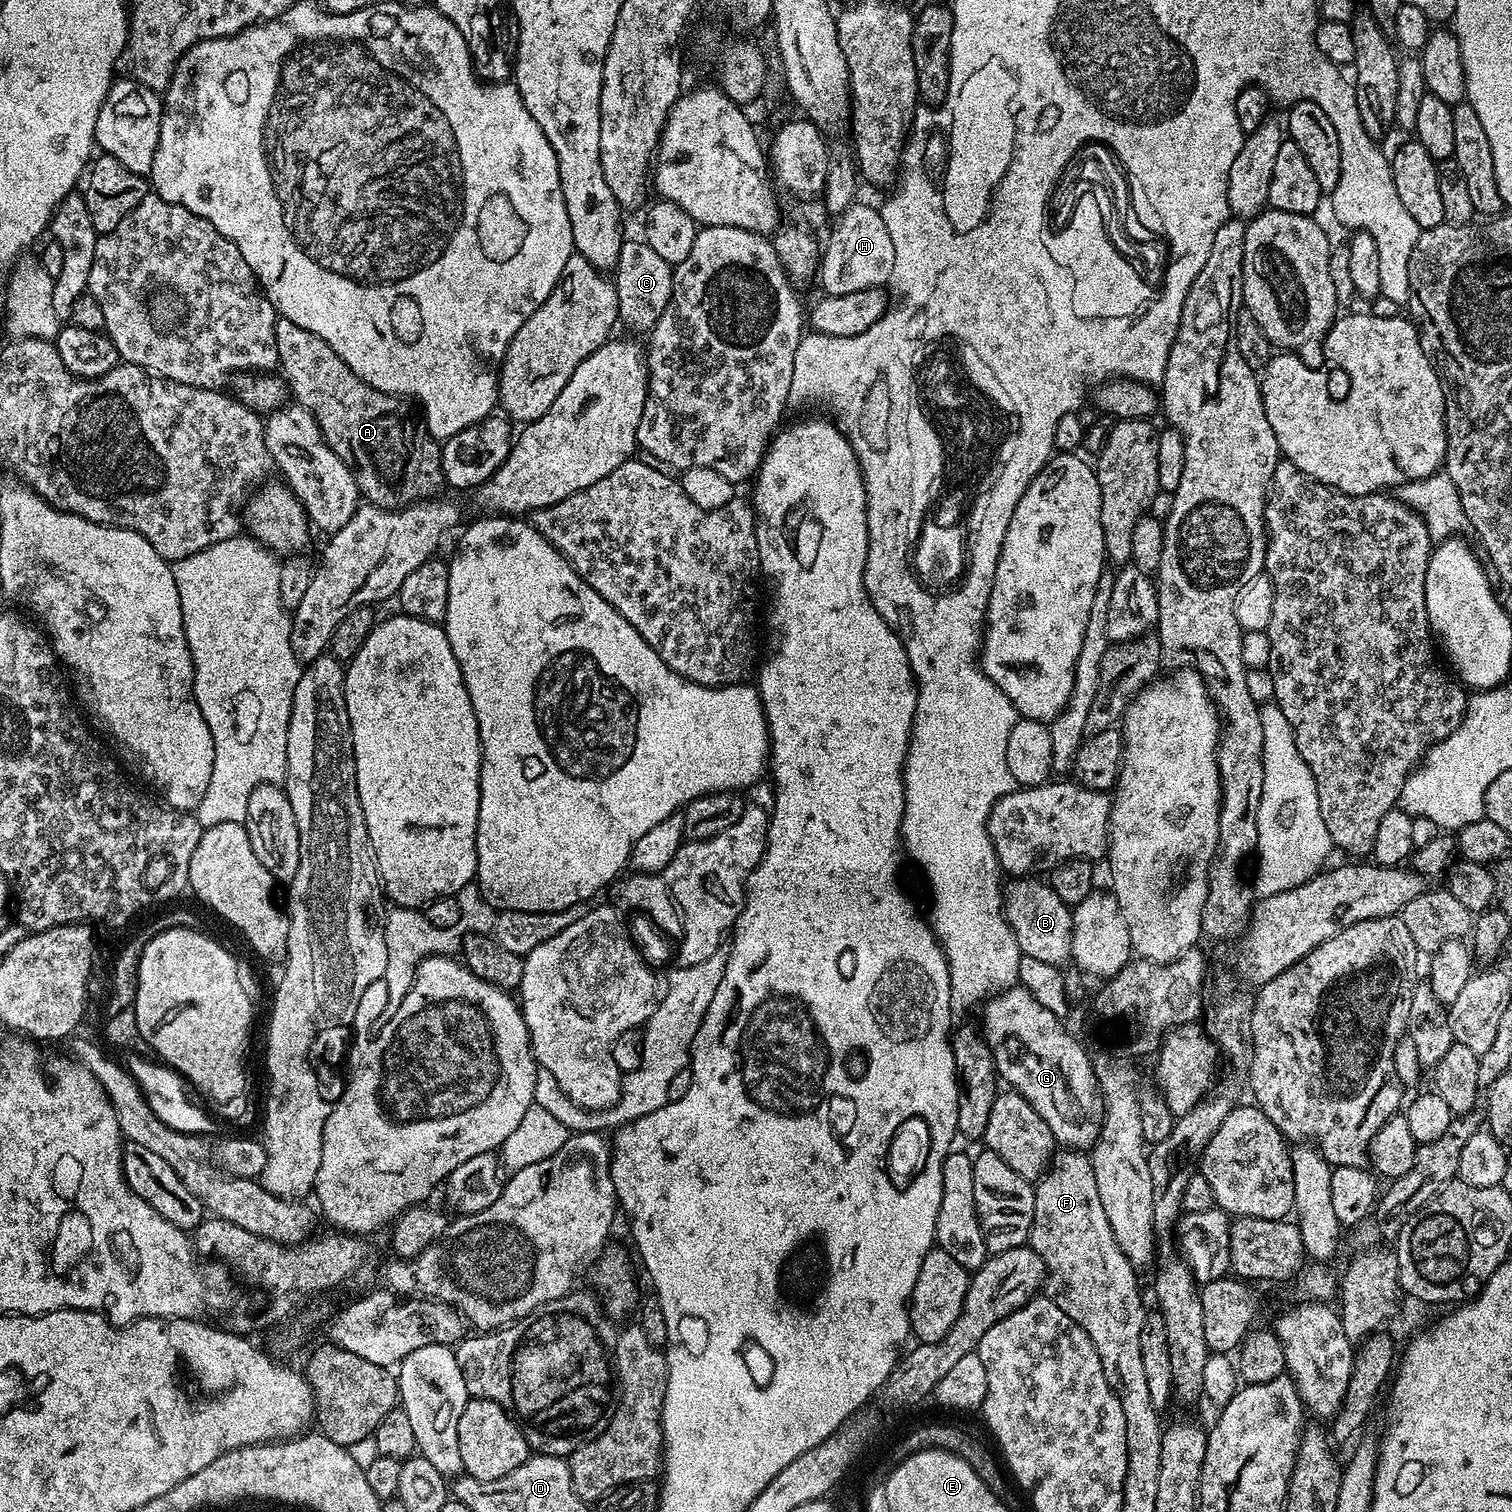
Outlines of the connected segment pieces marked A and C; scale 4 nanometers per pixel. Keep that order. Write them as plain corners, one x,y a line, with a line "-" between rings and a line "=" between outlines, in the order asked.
277,319
274,338
278,350
278,372
291,399
316,419
330,450
334,450
334,454
346,462
361,490
367,490
367,503
378,508
399,510
441,495
440,488
445,487
441,445
428,433
428,425
407,399
391,396
362,382
362,378
358,378
358,374
354,374
354,370
350,370
350,366
346,366
346,362
342,362
342,358
338,358
338,354
334,354
334,350
330,350
322,338
318,338
318,334
310,334
310,330
302,330
302,326
294,322
=
625,239
614,269
614,283
620,311
618,320
621,325
625,324
636,332
644,332
643,334
651,333
658,318
662,318
662,310
666,310
670,302
672,270
673,265
668,264
666,258
662,258
655,250
650,250
650,246
645,244
643,239

